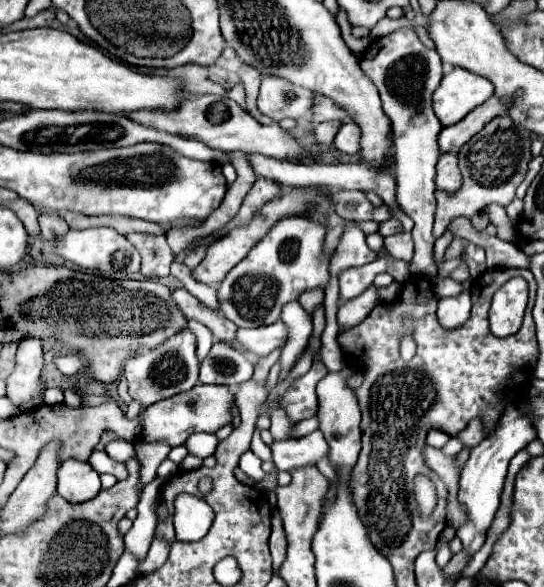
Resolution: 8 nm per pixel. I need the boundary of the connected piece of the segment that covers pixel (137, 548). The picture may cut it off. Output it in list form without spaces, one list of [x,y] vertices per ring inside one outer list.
[[[156,477],[150,485],[144,487],[140,503],[136,507],[138,517],[134,519],[132,529],[124,535],[126,549],[130,553],[134,553],[140,561],[146,557],[146,553],[150,549],[150,543],[152,543],[152,537],[154,537],[154,527],[158,523],[158,515],[156,515],[154,505],[156,505],[156,499],[158,499],[158,493],[160,493],[162,485],[164,485],[164,479]]]

